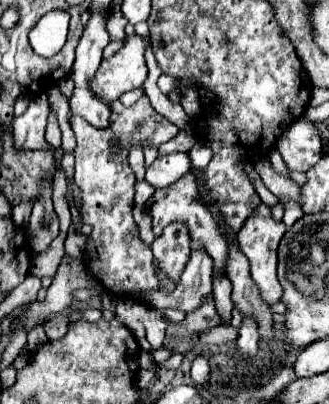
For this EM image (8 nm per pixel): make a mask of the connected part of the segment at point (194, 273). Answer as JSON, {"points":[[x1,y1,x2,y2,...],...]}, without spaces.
{"points":[[199,248,191,250,191,258,187,266,183,268,183,274,171,292,149,292,143,300,147,300,153,308,177,308,183,312,199,308,203,302,203,296,211,294,211,272,213,272,213,260,211,256]]}

